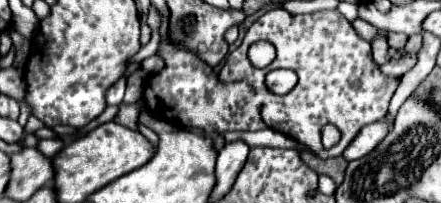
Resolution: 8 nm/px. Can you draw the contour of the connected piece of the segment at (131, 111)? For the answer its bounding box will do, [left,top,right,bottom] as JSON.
[115,104,140,131]

